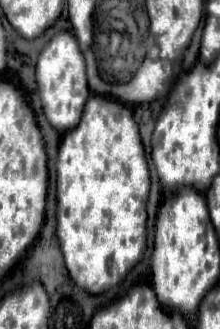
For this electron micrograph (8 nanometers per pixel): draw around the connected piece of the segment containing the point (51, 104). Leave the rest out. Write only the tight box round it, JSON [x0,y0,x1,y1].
[36,31,90,133]

